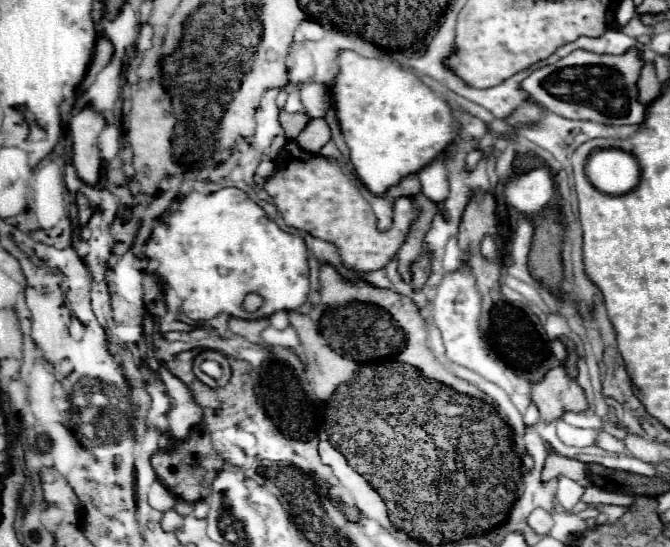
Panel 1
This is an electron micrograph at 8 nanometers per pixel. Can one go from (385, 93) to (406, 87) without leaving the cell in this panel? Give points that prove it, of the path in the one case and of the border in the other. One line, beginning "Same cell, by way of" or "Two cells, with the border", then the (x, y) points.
Same cell, by way of (395, 91)

